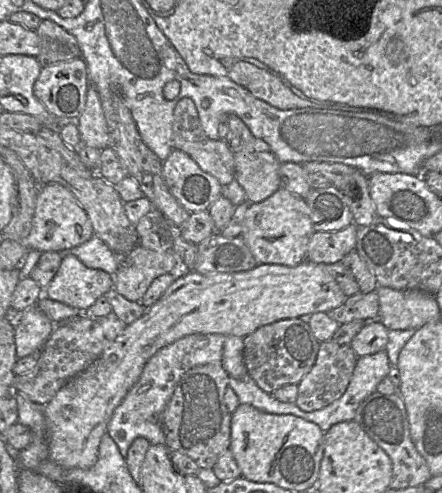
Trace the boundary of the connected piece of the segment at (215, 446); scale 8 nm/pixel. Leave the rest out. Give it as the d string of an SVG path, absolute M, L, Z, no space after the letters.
M214 362L188 370L159 415L166 446L190 457L199 468L212 469L220 455L230 449L231 414L224 402L229 375L221 363Z

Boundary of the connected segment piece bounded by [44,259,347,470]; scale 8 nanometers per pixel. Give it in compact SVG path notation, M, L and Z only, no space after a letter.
M307 259L295 267L258 264L251 270L231 273L200 274L195 271L179 271L161 298L147 308L142 317L127 325L95 362L67 382L44 406L49 459L66 469L91 468L97 462L99 444L107 432L114 410L134 386L147 361L161 348L192 334L221 334L244 338L258 328L278 320L328 312L346 299L346 294L334 277L326 271L326 264Z

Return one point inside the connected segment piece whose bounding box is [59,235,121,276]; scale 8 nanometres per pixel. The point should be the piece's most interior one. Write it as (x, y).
(94, 253)

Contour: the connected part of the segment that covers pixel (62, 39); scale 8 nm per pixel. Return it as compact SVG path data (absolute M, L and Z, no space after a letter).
M42 20L37 30L40 53L36 57L42 67L81 57L77 39L52 20Z

